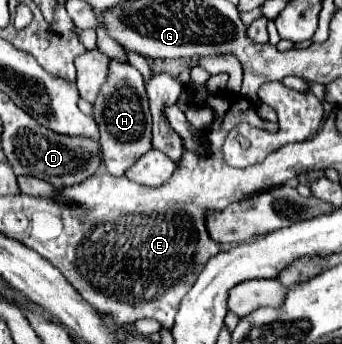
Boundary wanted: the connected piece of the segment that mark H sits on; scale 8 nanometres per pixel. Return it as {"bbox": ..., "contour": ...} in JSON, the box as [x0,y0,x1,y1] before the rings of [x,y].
{"bbox":[93,60,151,176],"contour":[[[111,60],[109,80],[101,88],[95,104],[93,104],[93,118],[99,126],[101,134],[101,150],[103,162],[111,176],[125,176],[127,168],[139,160],[139,156],[147,154],[151,146],[151,112],[147,102],[147,92],[143,86],[143,78],[137,68],[131,64],[119,64]]]}

